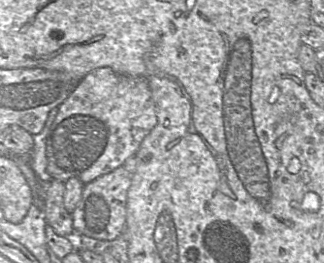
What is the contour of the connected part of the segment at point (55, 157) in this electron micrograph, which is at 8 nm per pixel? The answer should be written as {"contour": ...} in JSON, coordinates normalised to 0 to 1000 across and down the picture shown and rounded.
{"contour":[[[336,255],[299,259],[265,281],[179,403],[179,430],[142,525],[145,654],[160,681],[204,692],[235,673],[269,700],[377,631],[395,597],[417,593],[435,540],[481,468],[466,335],[444,293],[364,281]]]}

